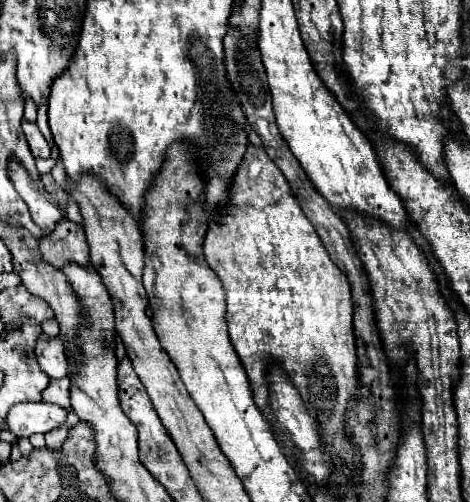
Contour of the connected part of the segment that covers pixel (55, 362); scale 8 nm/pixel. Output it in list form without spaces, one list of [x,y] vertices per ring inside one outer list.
[[[40,334],[40,338],[36,340],[36,358],[38,358],[40,368],[50,378],[66,376],[68,358],[64,354],[64,344],[60,338],[48,338],[46,334]]]

